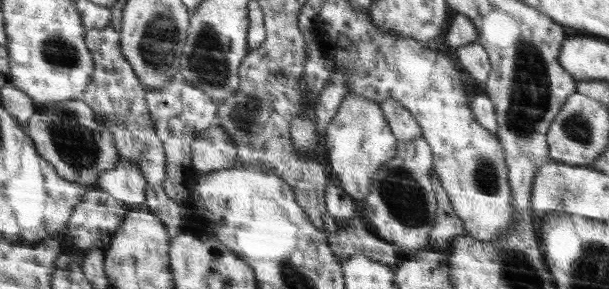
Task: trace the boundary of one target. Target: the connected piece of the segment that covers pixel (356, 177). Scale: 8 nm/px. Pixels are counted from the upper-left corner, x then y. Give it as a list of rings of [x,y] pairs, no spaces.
[[[348,95],[340,104],[337,114],[326,126],[326,150],[328,155],[328,170],[336,181],[345,188],[354,199],[366,199],[372,189],[373,178],[377,171],[386,162],[389,162],[397,154],[397,138],[393,134],[392,128],[385,117],[385,113],[380,104],[373,100],[364,99],[362,95]]]

